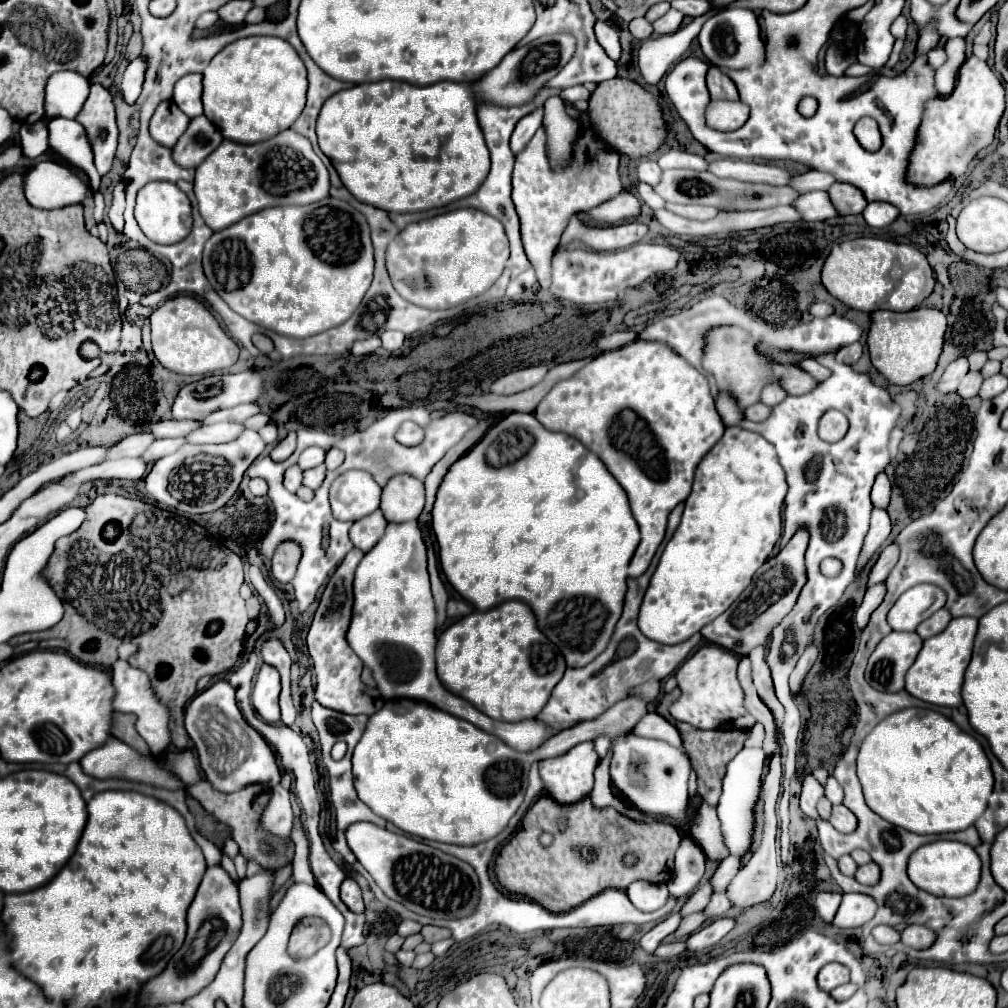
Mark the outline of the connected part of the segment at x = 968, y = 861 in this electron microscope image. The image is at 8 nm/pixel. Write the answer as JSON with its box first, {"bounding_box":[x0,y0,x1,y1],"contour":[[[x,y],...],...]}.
{"bounding_box":[908,840,982,896],"contour":[[[938,840],[932,844],[924,844],[910,856],[910,862],[908,862],[910,880],[918,888],[922,888],[934,896],[968,896],[968,894],[972,894],[980,880],[980,870],[982,870],[982,860],[974,852],[974,848],[964,842],[954,842],[954,840]]]}

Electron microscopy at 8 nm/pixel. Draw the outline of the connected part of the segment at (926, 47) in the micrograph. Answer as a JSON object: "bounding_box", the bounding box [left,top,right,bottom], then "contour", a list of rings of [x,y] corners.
{"bounding_box":[918,24,940,54],"contour":[[[930,24],[928,28],[922,28],[922,32],[920,32],[918,52],[922,52],[922,54],[930,52],[930,50],[934,50],[934,48],[938,46],[938,42],[940,42],[940,34],[938,34],[938,32],[934,30],[934,26]]]}

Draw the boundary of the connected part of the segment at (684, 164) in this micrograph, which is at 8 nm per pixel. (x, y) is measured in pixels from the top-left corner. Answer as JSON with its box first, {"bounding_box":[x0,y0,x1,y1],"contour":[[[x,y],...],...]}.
{"bounding_box":[658,150,708,176],"contour":[[[668,150],[666,154],[660,156],[658,164],[662,168],[662,176],[666,170],[672,170],[672,168],[692,168],[692,170],[706,170],[708,168],[708,162],[702,156],[688,154],[682,150]]]}

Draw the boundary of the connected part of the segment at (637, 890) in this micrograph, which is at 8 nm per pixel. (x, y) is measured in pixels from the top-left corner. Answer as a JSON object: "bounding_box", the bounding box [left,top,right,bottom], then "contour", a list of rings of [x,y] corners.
{"bounding_box":[626,880,668,912],"contour":[[[644,880],[632,882],[626,888],[626,894],[628,894],[630,902],[642,912],[654,912],[654,910],[662,908],[668,900],[666,884],[650,884]]]}

